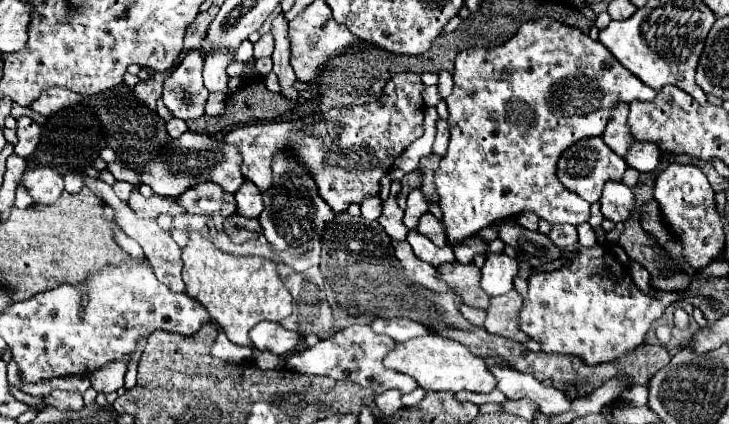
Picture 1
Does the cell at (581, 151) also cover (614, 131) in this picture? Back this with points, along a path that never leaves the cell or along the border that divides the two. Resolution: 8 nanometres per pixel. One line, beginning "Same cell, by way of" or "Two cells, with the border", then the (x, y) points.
Two cells, with the border (600, 136), (603, 139), (603, 142), (605, 142), (605, 144), (609, 146), (609, 148), (613, 150), (615, 154), (624, 157)

